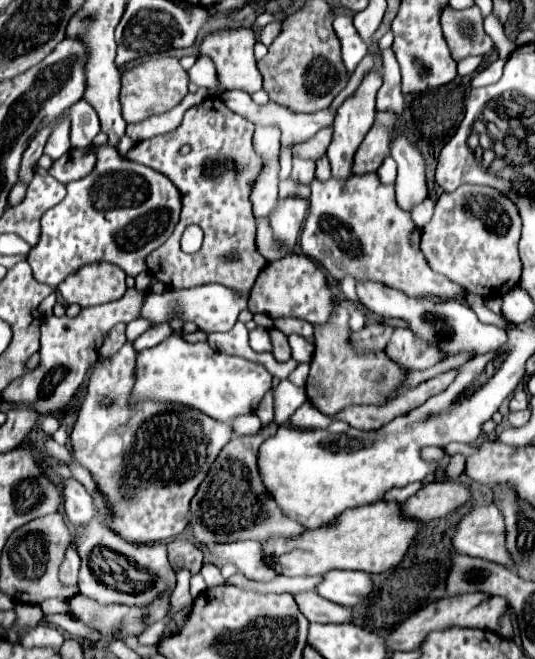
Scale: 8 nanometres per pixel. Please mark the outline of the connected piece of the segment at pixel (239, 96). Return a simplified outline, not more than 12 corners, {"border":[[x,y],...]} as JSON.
{"border":[[247,92],[221,98],[235,114],[281,130],[281,178],[291,148],[331,126],[329,110],[299,114],[277,102],[255,104]]}

